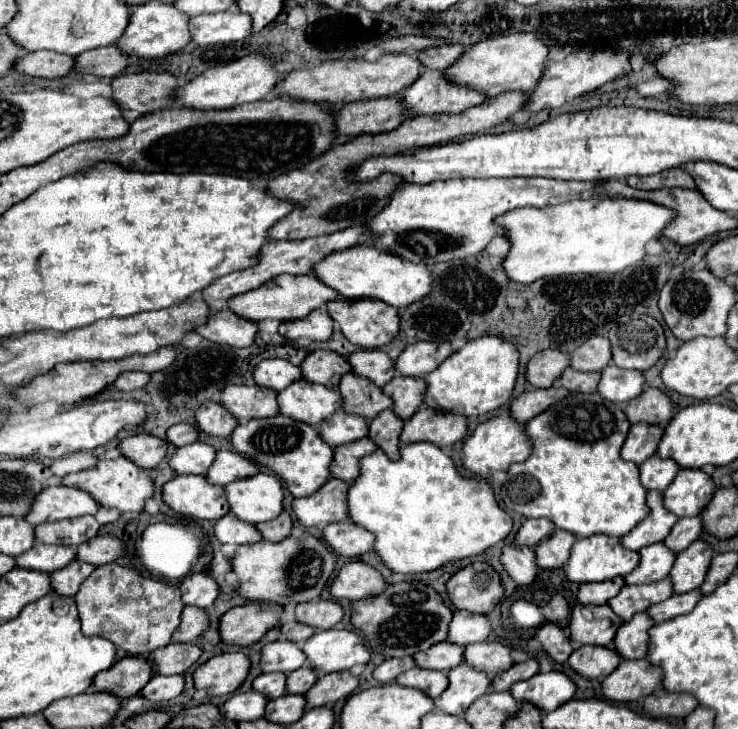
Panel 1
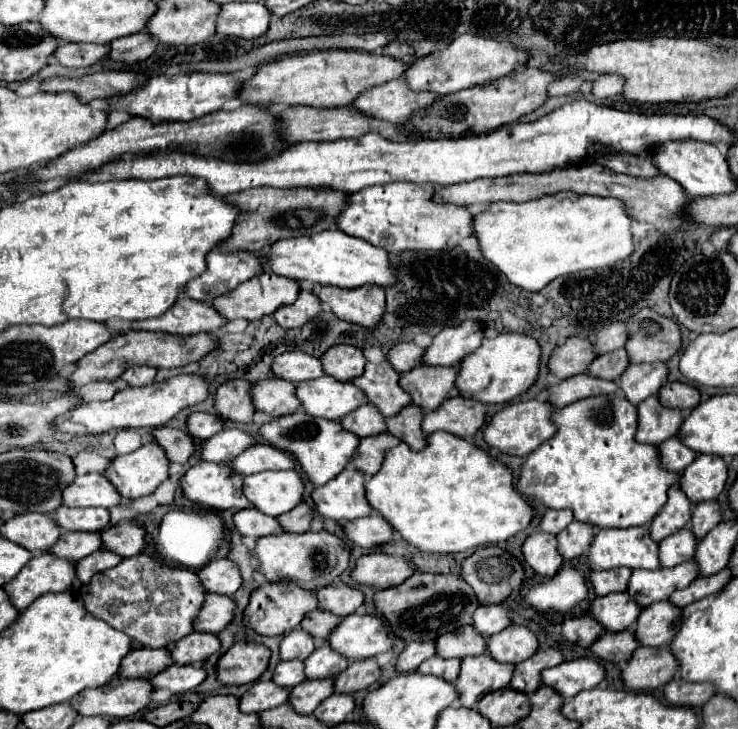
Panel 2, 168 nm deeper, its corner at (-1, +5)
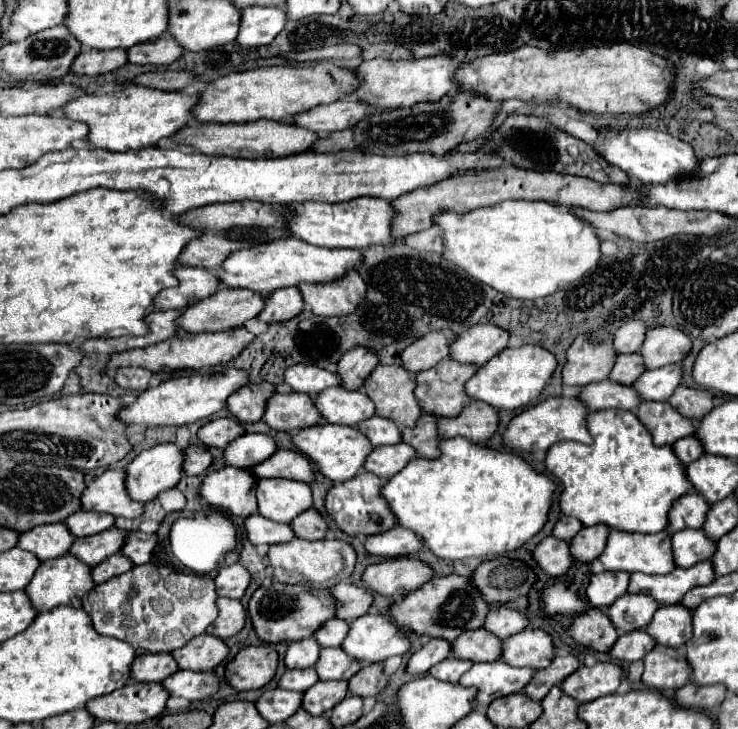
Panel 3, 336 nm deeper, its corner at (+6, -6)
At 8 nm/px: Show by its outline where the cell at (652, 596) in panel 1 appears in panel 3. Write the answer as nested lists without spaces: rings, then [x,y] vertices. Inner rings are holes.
[[[703,561],[689,569],[675,569],[667,575],[635,573],[629,581],[629,593],[647,593],[659,605],[675,605],[689,589],[707,585],[713,579],[715,575],[711,575],[711,563]]]

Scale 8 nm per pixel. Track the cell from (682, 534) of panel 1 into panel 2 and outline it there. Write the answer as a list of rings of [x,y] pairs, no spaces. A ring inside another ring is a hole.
[[[708,500],[708,502],[696,504],[696,512],[692,514],[690,528],[698,538],[702,538],[702,536],[706,536],[706,532],[710,532],[720,522],[722,522],[722,506],[720,506],[720,502]]]

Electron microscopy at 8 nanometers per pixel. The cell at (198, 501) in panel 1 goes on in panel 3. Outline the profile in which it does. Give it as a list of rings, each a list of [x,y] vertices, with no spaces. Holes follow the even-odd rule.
[[[223,467],[205,475],[199,495],[219,511],[227,511],[237,517],[249,517],[257,511],[255,483],[257,481],[249,469]]]

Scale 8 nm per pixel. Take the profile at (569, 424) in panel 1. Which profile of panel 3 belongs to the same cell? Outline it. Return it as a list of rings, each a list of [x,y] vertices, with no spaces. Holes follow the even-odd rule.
[[[605,409],[605,411],[593,411],[587,415],[585,419],[587,423],[587,429],[589,429],[589,435],[593,437],[593,445],[585,445],[585,443],[577,443],[577,441],[559,441],[555,443],[547,455],[545,455],[545,469],[549,475],[557,477],[559,483],[563,485],[563,491],[561,491],[561,497],[559,497],[559,509],[563,515],[567,517],[577,517],[585,527],[591,527],[591,525],[607,525],[609,529],[617,529],[617,531],[625,531],[625,533],[659,533],[667,527],[667,513],[673,505],[673,501],[685,493],[691,491],[691,483],[687,483],[687,477],[685,477],[685,469],[681,467],[679,459],[675,457],[673,449],[671,447],[655,447],[651,443],[651,433],[641,425],[641,421],[637,419],[635,413],[631,411],[623,411],[623,409]]]

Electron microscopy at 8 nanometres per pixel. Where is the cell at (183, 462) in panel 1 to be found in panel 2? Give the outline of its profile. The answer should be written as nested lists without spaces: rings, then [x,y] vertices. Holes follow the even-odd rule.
[[[228,428],[218,432],[218,436],[212,436],[202,446],[202,460],[208,462],[230,462],[234,456],[242,454],[246,448],[256,444],[256,436],[240,430],[240,428]]]

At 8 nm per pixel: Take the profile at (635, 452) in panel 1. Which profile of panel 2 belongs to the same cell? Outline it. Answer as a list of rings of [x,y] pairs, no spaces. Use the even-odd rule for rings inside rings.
[[[648,396],[638,404],[636,440],[642,444],[662,444],[664,440],[678,434],[682,420],[682,410],[666,408],[660,404],[658,396]]]

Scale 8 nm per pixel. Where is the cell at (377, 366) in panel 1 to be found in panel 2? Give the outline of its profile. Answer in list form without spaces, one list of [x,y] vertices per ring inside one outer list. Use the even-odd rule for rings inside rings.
[[[400,342],[396,344],[390,354],[388,354],[388,362],[398,370],[398,372],[410,372],[414,366],[418,366],[422,362],[424,356],[424,348],[416,346],[414,342]]]

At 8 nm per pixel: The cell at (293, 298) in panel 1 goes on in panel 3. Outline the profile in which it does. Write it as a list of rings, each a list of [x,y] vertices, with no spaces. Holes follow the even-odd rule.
[[[221,287],[215,295],[199,301],[195,307],[189,307],[181,317],[179,317],[179,327],[189,331],[189,333],[213,333],[213,331],[225,331],[225,329],[235,329],[241,327],[247,319],[253,319],[263,311],[267,303],[267,295],[259,295],[249,289],[229,289]]]

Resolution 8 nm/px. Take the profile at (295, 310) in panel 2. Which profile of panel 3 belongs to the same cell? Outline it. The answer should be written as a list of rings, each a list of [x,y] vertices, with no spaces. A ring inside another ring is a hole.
[[[285,287],[283,291],[273,291],[267,299],[265,309],[259,313],[257,319],[265,323],[285,323],[297,315],[301,315],[305,309],[303,295],[297,287]]]

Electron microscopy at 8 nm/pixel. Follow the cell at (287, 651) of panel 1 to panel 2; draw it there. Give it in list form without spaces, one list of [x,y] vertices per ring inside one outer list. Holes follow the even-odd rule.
[[[302,628],[292,630],[284,636],[280,644],[280,658],[282,660],[306,660],[316,650],[316,642],[308,632],[302,632]]]

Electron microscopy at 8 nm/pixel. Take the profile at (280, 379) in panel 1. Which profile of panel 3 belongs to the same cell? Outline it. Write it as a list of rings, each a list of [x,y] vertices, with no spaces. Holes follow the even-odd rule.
[[[291,365],[285,369],[283,379],[293,391],[309,395],[317,395],[319,391],[341,383],[339,375],[315,365]]]

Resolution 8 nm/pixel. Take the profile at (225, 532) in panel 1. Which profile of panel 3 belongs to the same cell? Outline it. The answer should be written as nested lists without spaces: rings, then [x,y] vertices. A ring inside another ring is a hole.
[[[251,515],[245,519],[245,531],[247,539],[253,545],[275,545],[275,543],[285,543],[291,541],[293,531],[289,525],[281,523],[271,523],[269,519],[263,519],[261,515]]]

